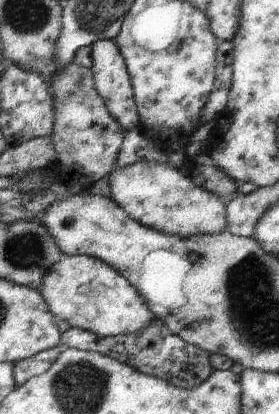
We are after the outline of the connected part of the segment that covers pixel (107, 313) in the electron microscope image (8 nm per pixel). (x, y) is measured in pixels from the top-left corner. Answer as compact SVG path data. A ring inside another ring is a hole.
M64 255L42 278L42 286L37 291L44 296L46 304L63 327L84 328L99 337L136 334L150 328L157 319L144 298L124 276L107 262L93 256ZM90 300L94 300L92 304L96 314L86 316L84 312L92 308Z

